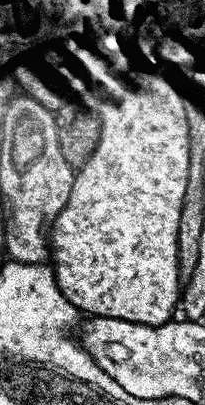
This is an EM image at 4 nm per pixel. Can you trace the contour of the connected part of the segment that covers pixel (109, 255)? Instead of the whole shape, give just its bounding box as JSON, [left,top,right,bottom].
[49,33,189,326]

